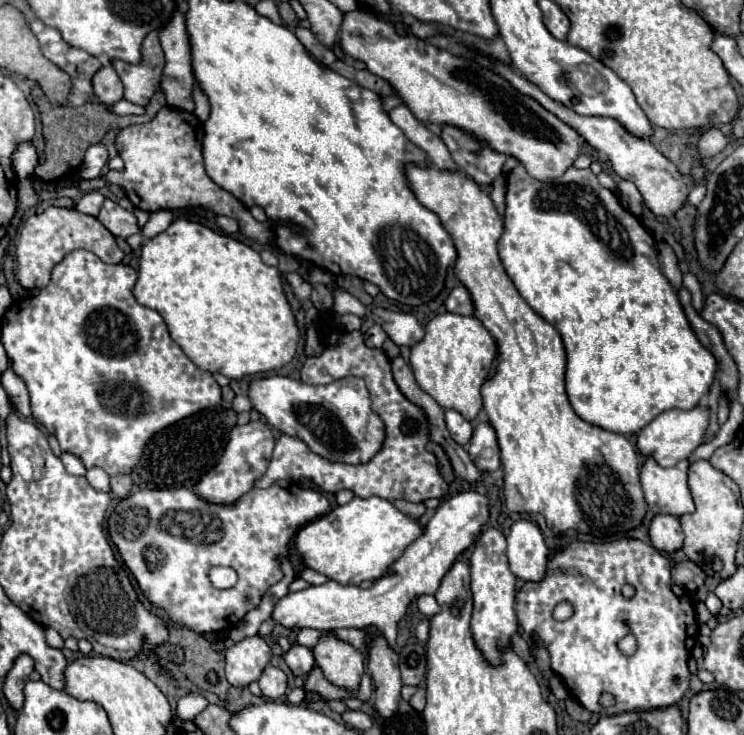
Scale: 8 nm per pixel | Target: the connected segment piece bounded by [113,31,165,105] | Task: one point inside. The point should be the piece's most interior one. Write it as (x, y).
(140, 80)

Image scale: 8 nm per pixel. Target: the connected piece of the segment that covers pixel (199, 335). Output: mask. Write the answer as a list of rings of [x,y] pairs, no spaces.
[[[187,219],[173,221],[167,231],[143,245],[139,279],[133,293],[141,305],[155,309],[165,319],[173,341],[203,371],[221,373],[229,379],[241,381],[245,377],[285,367],[297,351],[299,327],[283,293],[283,281],[277,267],[265,265],[259,252],[244,242],[215,233],[199,223]]]

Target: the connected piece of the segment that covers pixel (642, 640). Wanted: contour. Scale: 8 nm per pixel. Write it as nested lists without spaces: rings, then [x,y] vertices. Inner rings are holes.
[[[619,539],[603,545],[575,541],[567,547],[565,553],[555,553],[555,557],[551,557],[543,581],[525,583],[517,593],[517,617],[523,633],[529,637],[531,633],[539,635],[539,639],[551,653],[553,671],[563,679],[569,693],[587,711],[601,715],[617,715],[633,709],[671,707],[687,691],[691,677],[687,669],[687,659],[699,633],[691,593],[671,582],[669,571],[669,557],[639,539]],[[625,583],[637,589],[633,599],[625,599],[621,595],[621,587]],[[561,601],[571,601],[575,605],[575,613],[567,621],[553,619],[553,609]],[[623,619],[629,619],[629,627],[623,625]],[[627,633],[633,633],[639,643],[637,653],[631,657],[625,657],[617,649],[617,643]],[[601,693],[611,693],[615,697],[615,705],[603,709],[599,705]]]

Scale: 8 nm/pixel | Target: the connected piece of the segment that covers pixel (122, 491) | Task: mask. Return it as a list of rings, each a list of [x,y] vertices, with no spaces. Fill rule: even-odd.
[[[117,475],[117,477],[111,477],[111,493],[117,497],[117,499],[125,499],[131,491],[131,477],[129,475]]]

